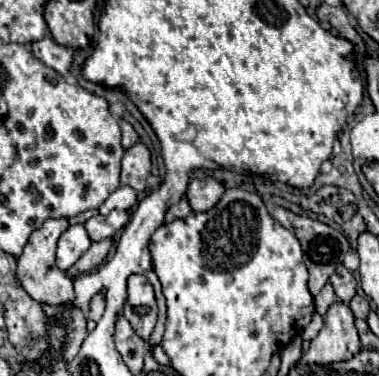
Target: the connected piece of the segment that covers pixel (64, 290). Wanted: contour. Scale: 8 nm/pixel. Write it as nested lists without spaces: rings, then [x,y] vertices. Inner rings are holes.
[[[50,218],[46,224],[34,232],[18,258],[18,268],[16,276],[20,280],[20,286],[28,292],[28,296],[40,304],[50,304],[50,306],[72,306],[74,302],[74,290],[72,290],[72,280],[56,266],[56,244],[58,238],[68,230],[68,220],[66,218]]]

